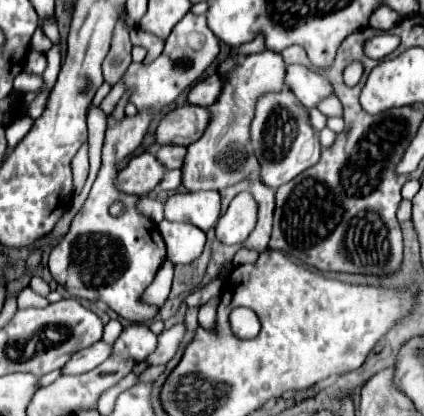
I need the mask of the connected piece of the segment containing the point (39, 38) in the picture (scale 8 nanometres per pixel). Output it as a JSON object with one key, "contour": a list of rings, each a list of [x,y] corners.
{"contour":[[[38,27],[38,29],[34,31],[34,35],[32,35],[30,47],[32,47],[32,49],[38,49],[40,53],[46,53],[46,51],[52,47],[52,43],[50,43],[50,39],[44,35],[44,31]]]}

